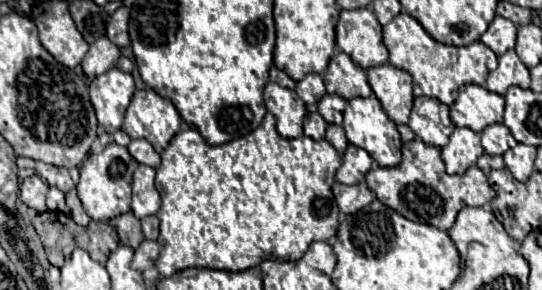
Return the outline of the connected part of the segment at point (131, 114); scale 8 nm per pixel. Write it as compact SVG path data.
M153 89L137 91L127 107L125 133L131 139L149 139L159 149L165 149L175 133L181 129L181 115L175 105L157 95Z

